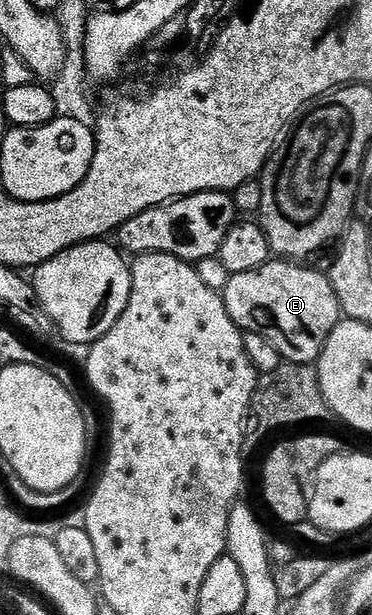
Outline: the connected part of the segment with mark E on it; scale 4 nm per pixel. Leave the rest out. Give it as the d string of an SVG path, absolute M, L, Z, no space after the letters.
M269 259L265 265L254 271L231 274L228 286L222 291L226 311L230 311L234 323L241 330L261 333L263 337L270 339L270 343L278 347L281 358L294 365L312 365L319 362L326 339L342 320L338 295L331 280L325 274L323 277L318 270L307 269L304 265L307 264L297 263L292 259Z

